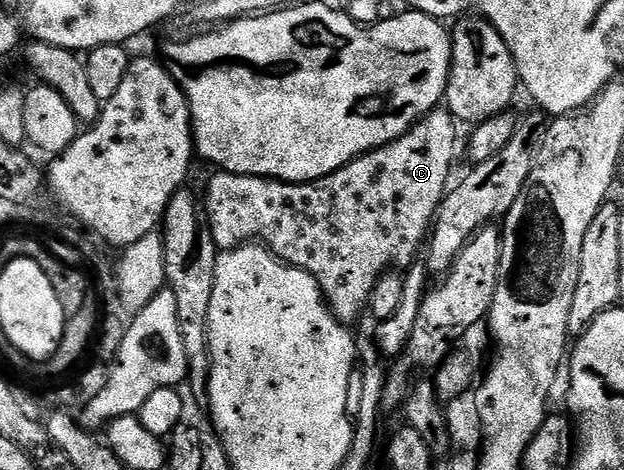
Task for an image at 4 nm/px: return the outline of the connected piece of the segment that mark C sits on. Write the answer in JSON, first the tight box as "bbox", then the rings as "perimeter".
{"bbox":[205,110,457,322],"perimeter":[[[446,110],[433,111],[428,116],[424,116],[419,123],[413,125],[400,140],[394,140],[385,146],[374,148],[372,152],[358,156],[357,159],[349,162],[341,170],[337,170],[320,180],[314,180],[312,184],[287,184],[284,180],[272,180],[270,176],[246,176],[245,174],[233,174],[222,170],[216,171],[214,173],[216,176],[207,184],[207,196],[205,192],[207,221],[211,227],[213,242],[220,250],[226,250],[240,248],[243,244],[250,244],[258,240],[262,241],[278,260],[283,261],[284,264],[291,264],[295,268],[305,270],[310,276],[314,276],[319,281],[319,288],[323,291],[323,299],[327,301],[327,307],[330,308],[331,313],[339,320],[352,322],[351,320],[357,319],[362,312],[364,315],[368,311],[374,287],[377,286],[377,282],[384,272],[388,271],[389,266],[406,270],[420,255],[421,249],[428,239],[429,229],[432,227],[435,214],[439,210],[439,204],[449,191],[447,179],[451,176],[451,163],[455,160],[455,127],[457,127],[457,121],[450,112]]]}

